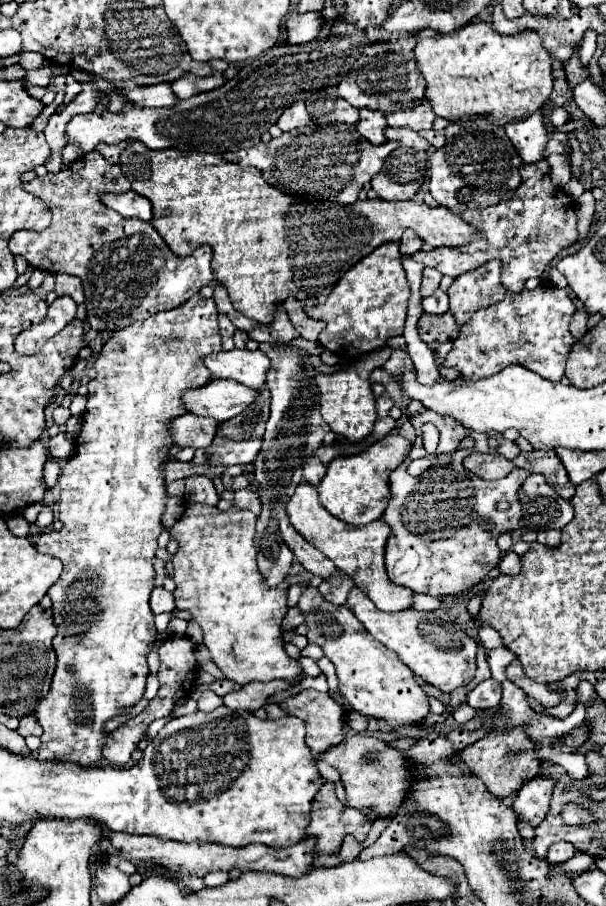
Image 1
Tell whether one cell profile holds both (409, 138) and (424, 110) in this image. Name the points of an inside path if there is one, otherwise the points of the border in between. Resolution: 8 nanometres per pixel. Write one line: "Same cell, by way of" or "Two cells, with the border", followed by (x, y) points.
Two cells, with the border (389, 126), (396, 129), (408, 128), (412, 131), (419, 132)

